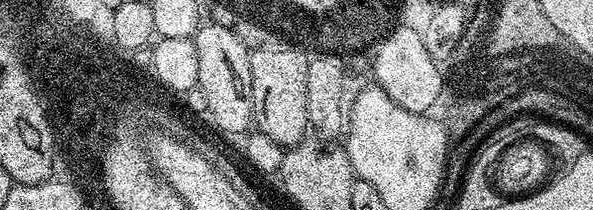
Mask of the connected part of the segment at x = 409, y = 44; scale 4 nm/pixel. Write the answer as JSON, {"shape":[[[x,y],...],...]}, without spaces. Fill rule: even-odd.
{"shape":[[[399,26],[388,31],[387,35],[378,41],[375,50],[374,83],[383,88],[385,94],[389,94],[393,102],[397,102],[397,106],[410,112],[419,112],[421,108],[419,104],[434,109],[440,103],[442,74],[439,72],[439,64],[426,56],[425,43],[419,44],[419,40],[411,36],[411,32],[406,32]]]}

